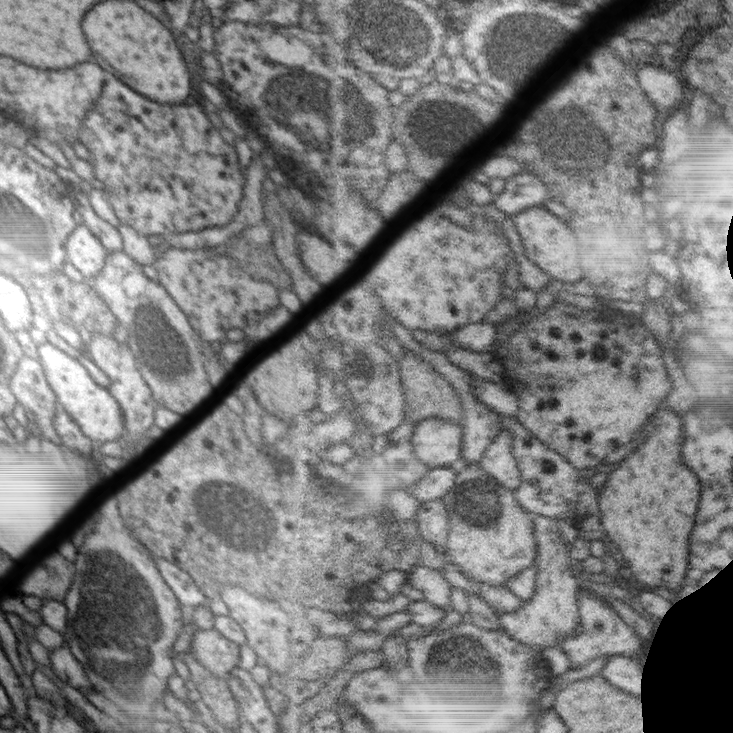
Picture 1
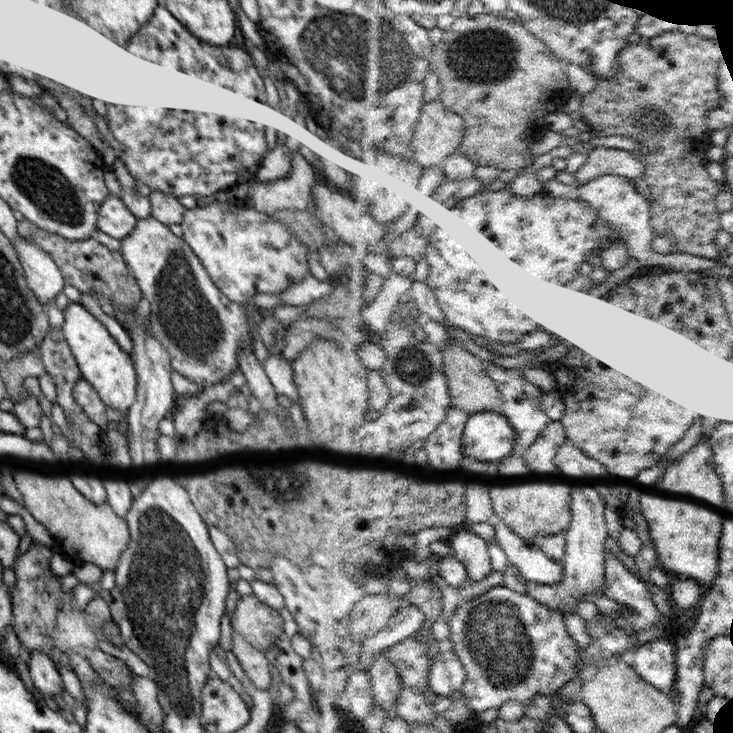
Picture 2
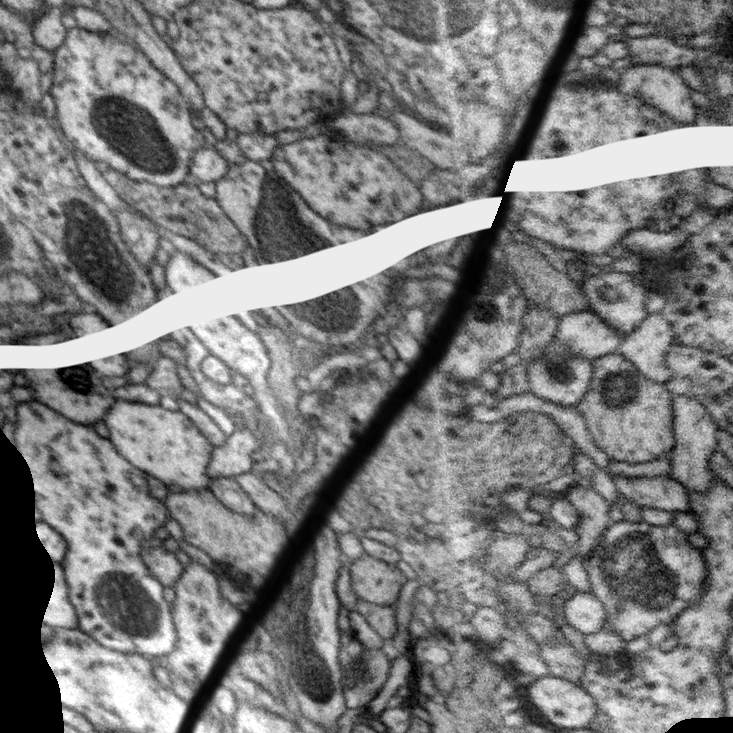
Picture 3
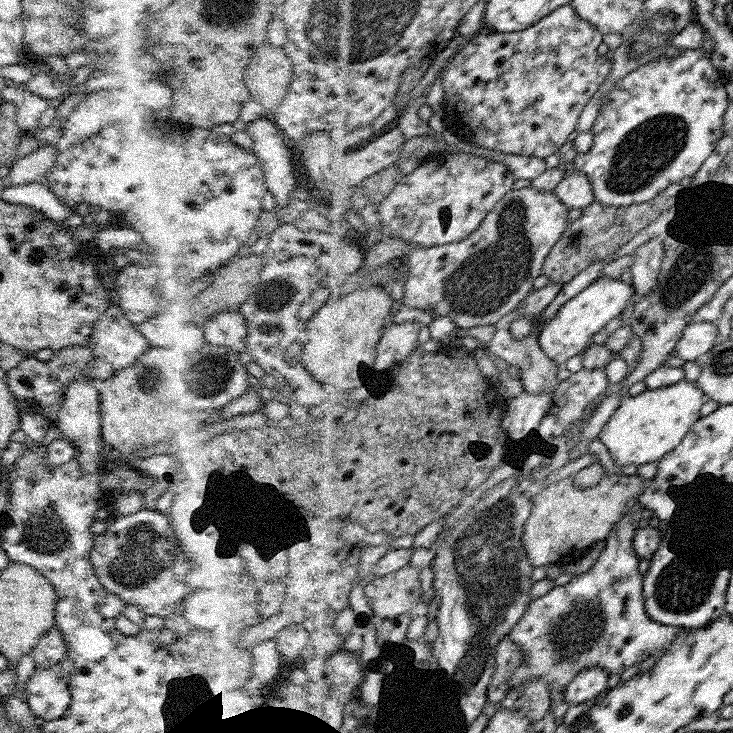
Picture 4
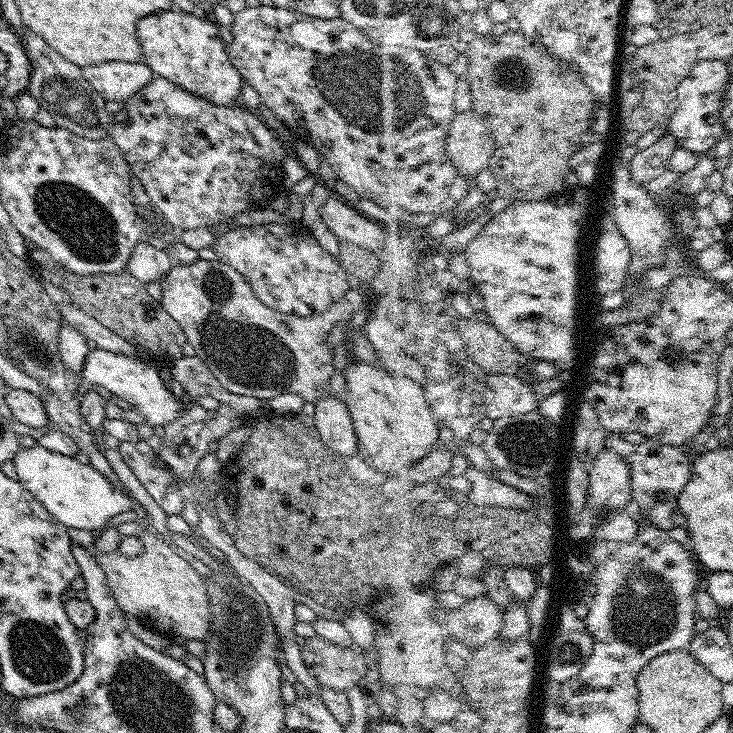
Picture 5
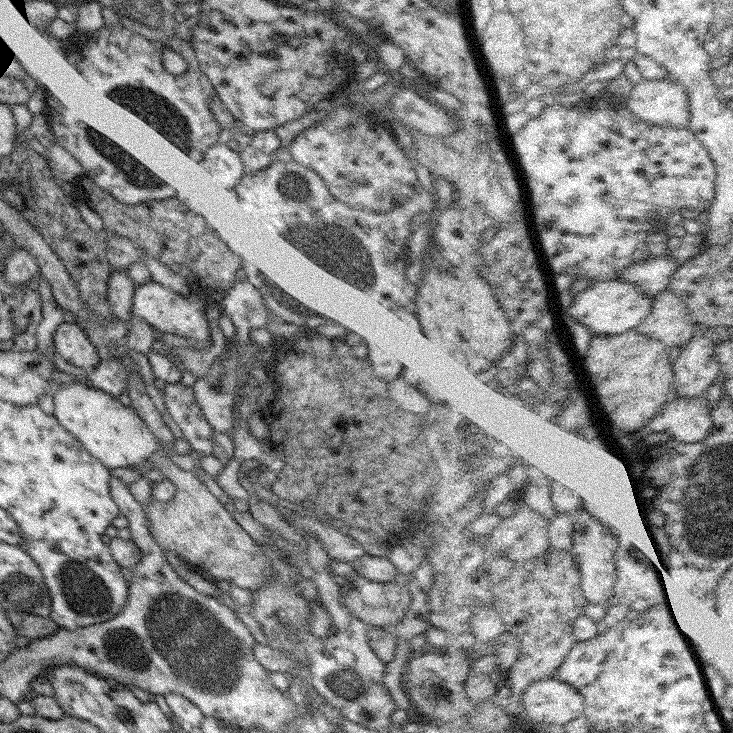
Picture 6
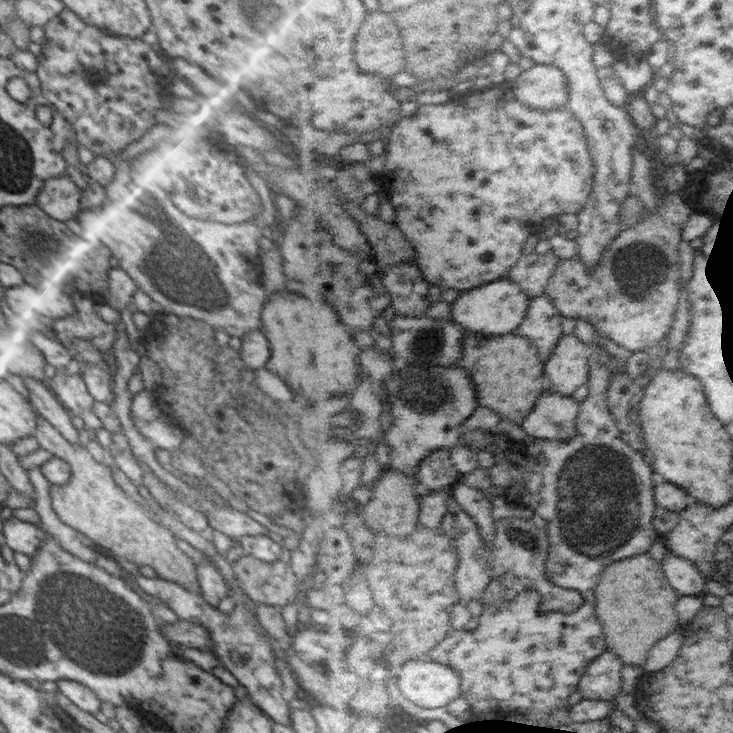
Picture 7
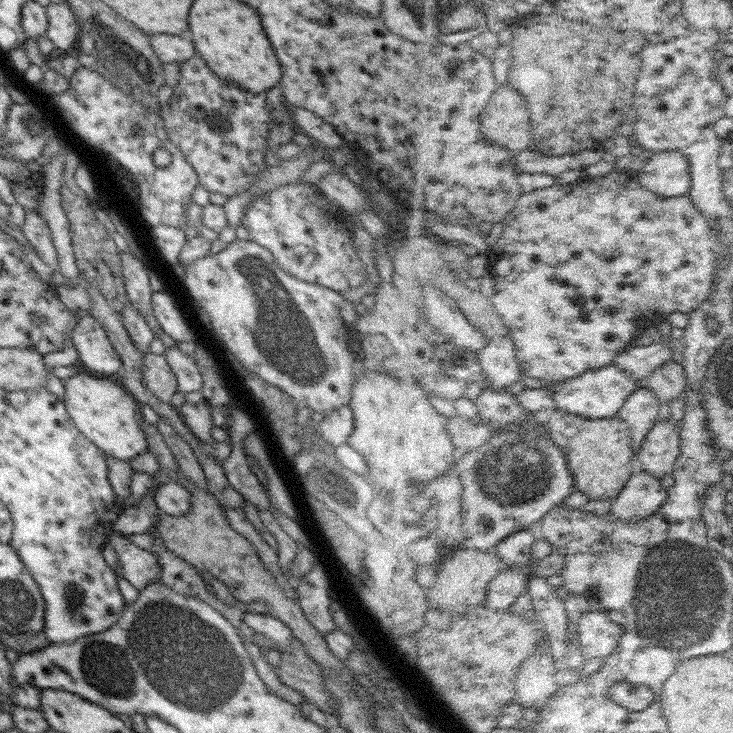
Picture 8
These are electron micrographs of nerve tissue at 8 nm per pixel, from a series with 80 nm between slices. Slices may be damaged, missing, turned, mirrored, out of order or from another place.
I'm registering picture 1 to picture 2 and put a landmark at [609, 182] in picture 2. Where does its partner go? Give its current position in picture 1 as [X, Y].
[535, 208]

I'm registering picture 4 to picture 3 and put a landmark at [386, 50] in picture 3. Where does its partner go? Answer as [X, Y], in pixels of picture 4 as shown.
[398, 71]

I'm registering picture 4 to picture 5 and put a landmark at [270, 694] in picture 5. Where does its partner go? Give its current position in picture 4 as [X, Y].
[452, 624]

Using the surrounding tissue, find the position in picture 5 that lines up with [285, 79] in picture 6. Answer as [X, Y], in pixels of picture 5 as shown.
[213, 178]

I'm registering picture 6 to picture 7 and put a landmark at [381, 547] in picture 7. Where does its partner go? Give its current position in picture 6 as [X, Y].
[510, 562]

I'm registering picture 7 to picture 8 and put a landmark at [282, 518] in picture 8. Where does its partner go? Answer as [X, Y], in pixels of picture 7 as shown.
[167, 484]

